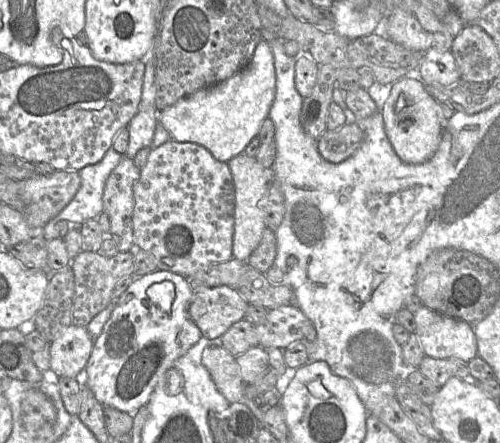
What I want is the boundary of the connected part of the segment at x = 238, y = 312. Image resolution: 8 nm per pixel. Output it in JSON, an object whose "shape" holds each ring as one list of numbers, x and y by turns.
{"shape":[[228,285,193,290,189,315,209,340,220,339,236,322,245,318,248,302]]}

